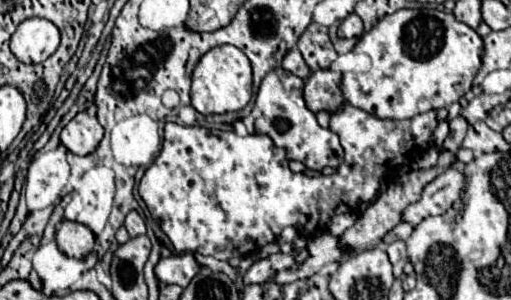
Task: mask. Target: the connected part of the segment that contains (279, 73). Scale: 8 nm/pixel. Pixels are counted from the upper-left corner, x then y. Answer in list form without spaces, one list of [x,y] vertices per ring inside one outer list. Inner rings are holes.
[[[281,66],[263,78],[255,106],[243,122],[251,134],[257,132],[271,136],[275,144],[281,144],[287,150],[287,158],[299,160],[311,170],[323,170],[325,166],[337,168],[343,162],[343,148],[339,144],[339,136],[331,130],[321,128],[315,114],[305,106],[303,80],[283,70]]]

